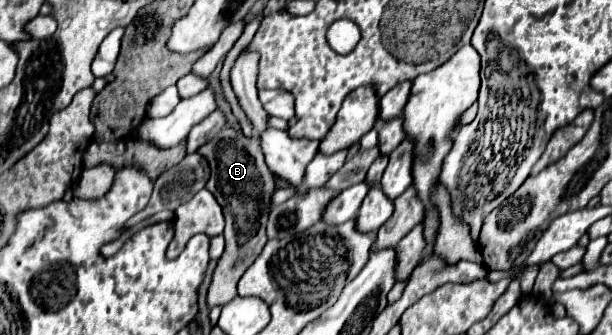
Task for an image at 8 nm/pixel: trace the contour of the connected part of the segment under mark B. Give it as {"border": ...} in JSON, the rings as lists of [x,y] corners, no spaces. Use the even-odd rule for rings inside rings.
{"border":[[[232,128],[218,132],[216,138],[212,138],[208,144],[198,148],[198,154],[202,154],[210,164],[212,174],[206,188],[220,202],[226,218],[226,228],[224,228],[226,250],[218,260],[218,266],[212,274],[212,282],[206,294],[208,308],[214,308],[228,304],[236,296],[236,284],[240,276],[256,260],[256,256],[262,252],[268,240],[266,220],[270,214],[274,180],[272,180],[272,172],[264,162],[264,154],[260,150],[260,138],[246,138],[242,132],[234,132]]]}

